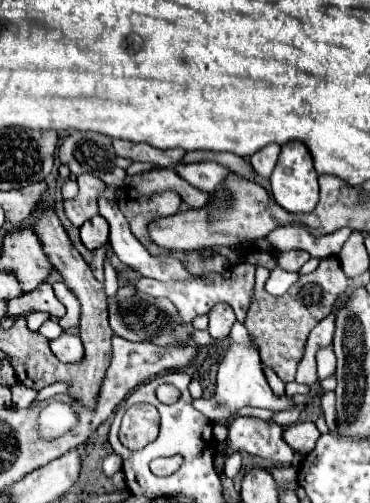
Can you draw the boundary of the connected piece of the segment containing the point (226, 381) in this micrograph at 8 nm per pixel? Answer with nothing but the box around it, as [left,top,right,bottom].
[193,322,296,422]

